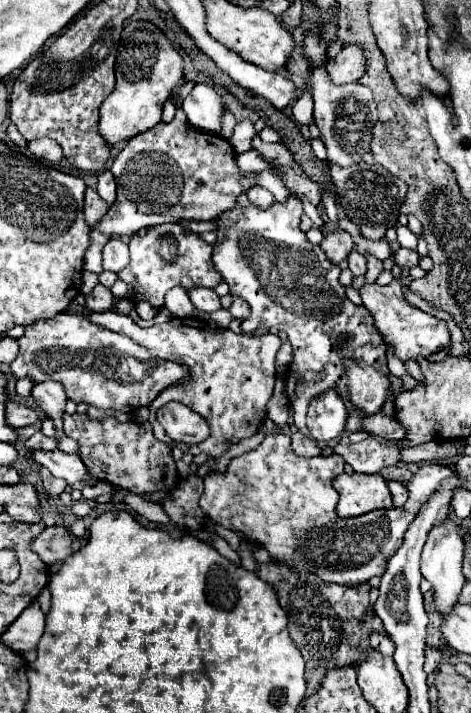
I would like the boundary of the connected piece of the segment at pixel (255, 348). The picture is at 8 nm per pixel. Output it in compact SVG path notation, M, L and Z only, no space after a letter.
M114 312L90 314L88 320L96 326L104 326L112 332L130 336L134 342L148 348L152 356L174 360L188 366L188 378L184 378L184 382L166 386L164 392L160 392L156 400L150 404L150 424L154 426L154 436L160 442L162 428L156 422L156 410L172 400L186 404L188 408L204 416L210 424L210 438L194 446L194 454L206 452L212 458L220 458L230 450L230 446L258 432L258 426L266 416L266 404L270 402L274 392L274 358L282 344L276 334L264 334L256 338L248 334L234 334L232 330L212 330L206 322L196 318L172 318L164 324L154 324L150 328L140 328L132 322L132 318Z

